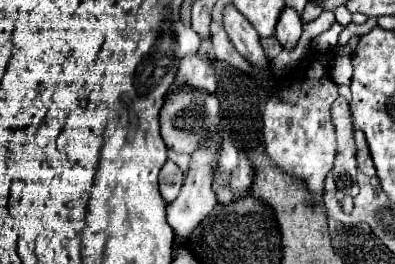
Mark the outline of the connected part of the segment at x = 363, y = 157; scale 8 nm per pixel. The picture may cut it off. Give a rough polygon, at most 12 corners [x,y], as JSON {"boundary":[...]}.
{"boundary":[[362,130],[354,132],[358,168],[364,174],[374,176],[372,158],[368,154]]}

